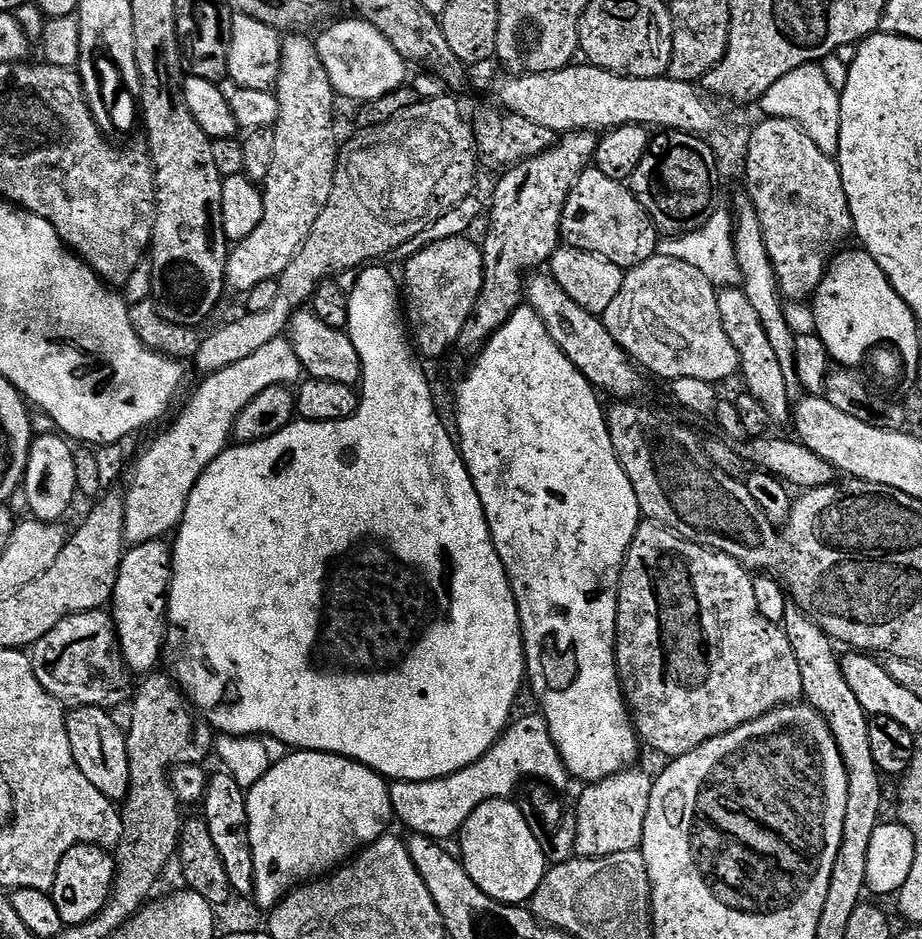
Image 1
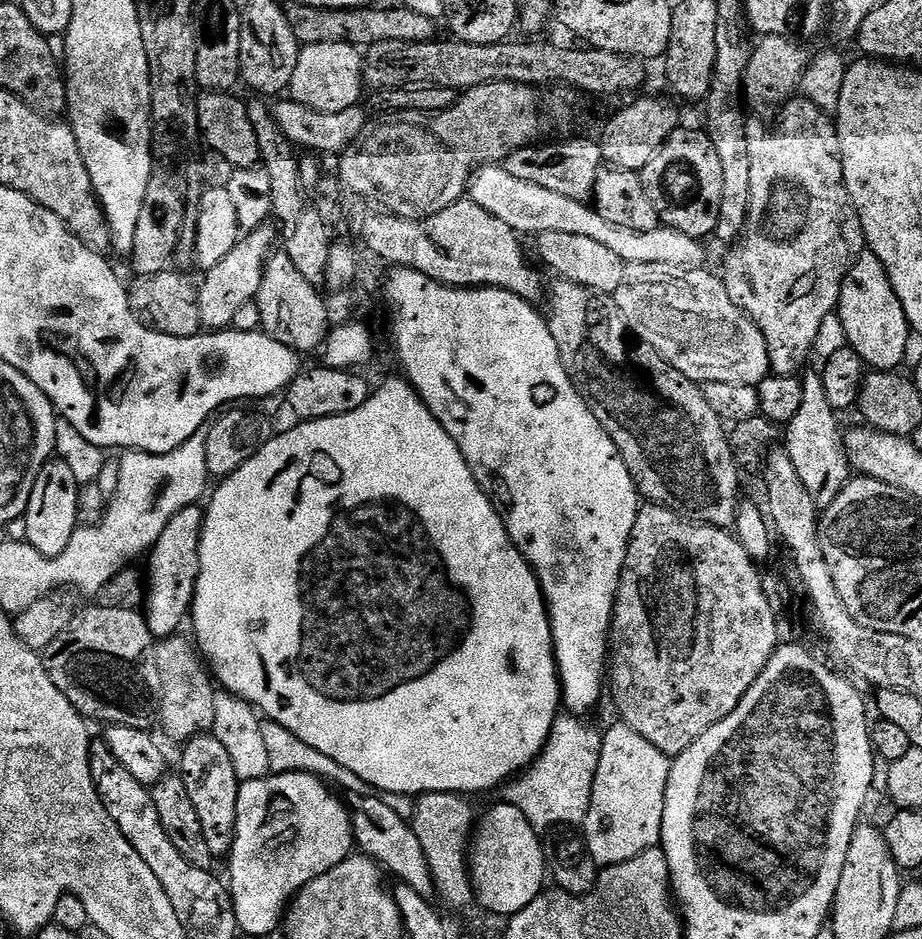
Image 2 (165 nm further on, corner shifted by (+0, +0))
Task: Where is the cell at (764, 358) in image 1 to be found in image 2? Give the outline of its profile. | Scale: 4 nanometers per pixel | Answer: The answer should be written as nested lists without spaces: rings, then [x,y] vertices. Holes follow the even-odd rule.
[[[796,98],[784,105],[779,113],[780,121],[776,128],[763,128],[755,122],[748,125],[748,153],[750,154],[750,202],[748,203],[748,223],[742,235],[731,245],[732,253],[724,260],[722,279],[726,286],[726,294],[730,294],[730,302],[738,306],[762,330],[762,338],[766,338],[766,350],[770,358],[770,369],[777,376],[796,376],[800,371],[800,363],[807,358],[816,347],[818,330],[822,330],[822,318],[833,315],[840,303],[840,291],[844,285],[844,277],[848,275],[853,264],[866,251],[864,231],[856,208],[852,204],[850,194],[844,185],[844,171],[840,161],[840,139],[836,133],[833,117],[824,112],[818,105],[807,98]]]

